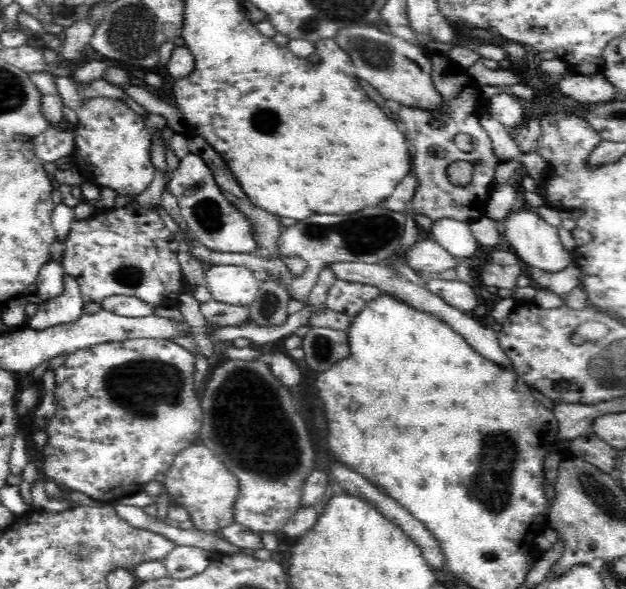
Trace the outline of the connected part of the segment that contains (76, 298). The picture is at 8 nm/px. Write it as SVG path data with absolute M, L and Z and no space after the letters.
M65 274L65 291L57 298L47 302L38 302L38 311L31 316L28 327L37 331L51 326L71 323L84 315L84 300L77 280Z

